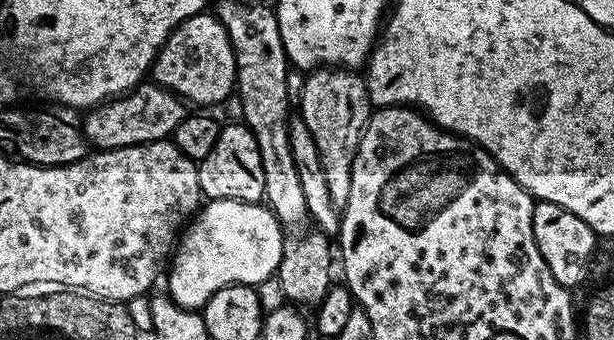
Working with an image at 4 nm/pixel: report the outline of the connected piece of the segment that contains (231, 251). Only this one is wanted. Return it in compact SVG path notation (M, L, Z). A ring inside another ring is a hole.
M210 199L188 223L179 238L179 249L171 260L167 294L179 307L199 310L223 287L229 285L258 286L279 269L285 234L275 214L263 204Z

